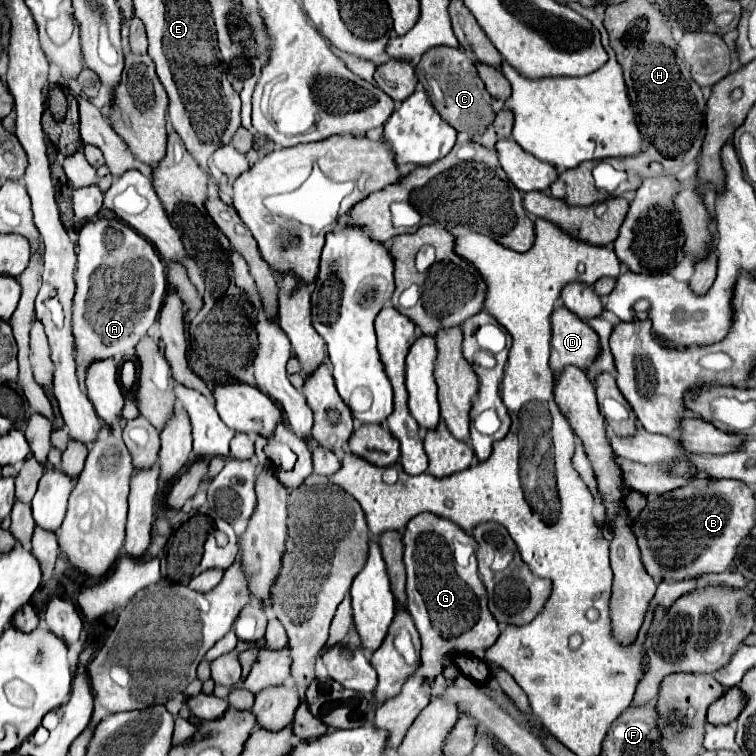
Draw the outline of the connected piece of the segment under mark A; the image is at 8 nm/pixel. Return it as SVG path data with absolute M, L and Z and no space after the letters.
M96 218L78 232L78 266L72 324L78 370L86 372L92 360L132 356L138 340L156 322L168 292L166 264L154 246L118 218Z

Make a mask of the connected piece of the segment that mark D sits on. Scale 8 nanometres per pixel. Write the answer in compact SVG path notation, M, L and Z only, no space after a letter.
M560 306L550 316L552 322L552 354L550 368L560 372L564 366L586 366L588 360L594 360L598 354L598 336L580 320L574 312Z

